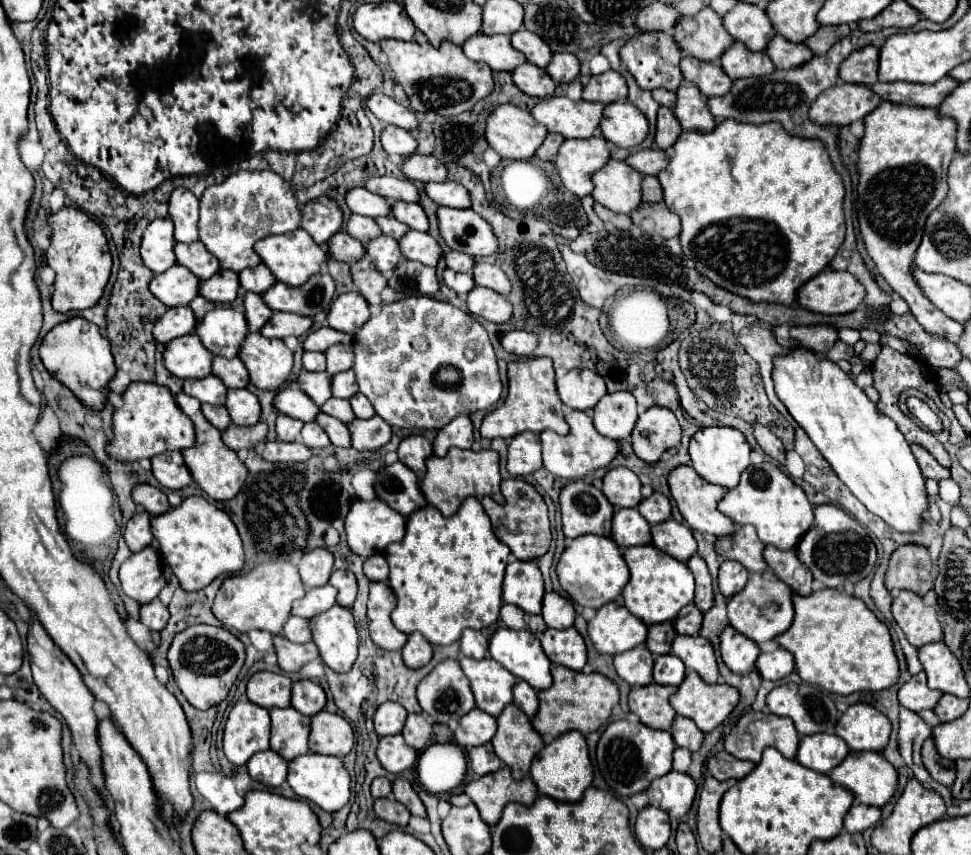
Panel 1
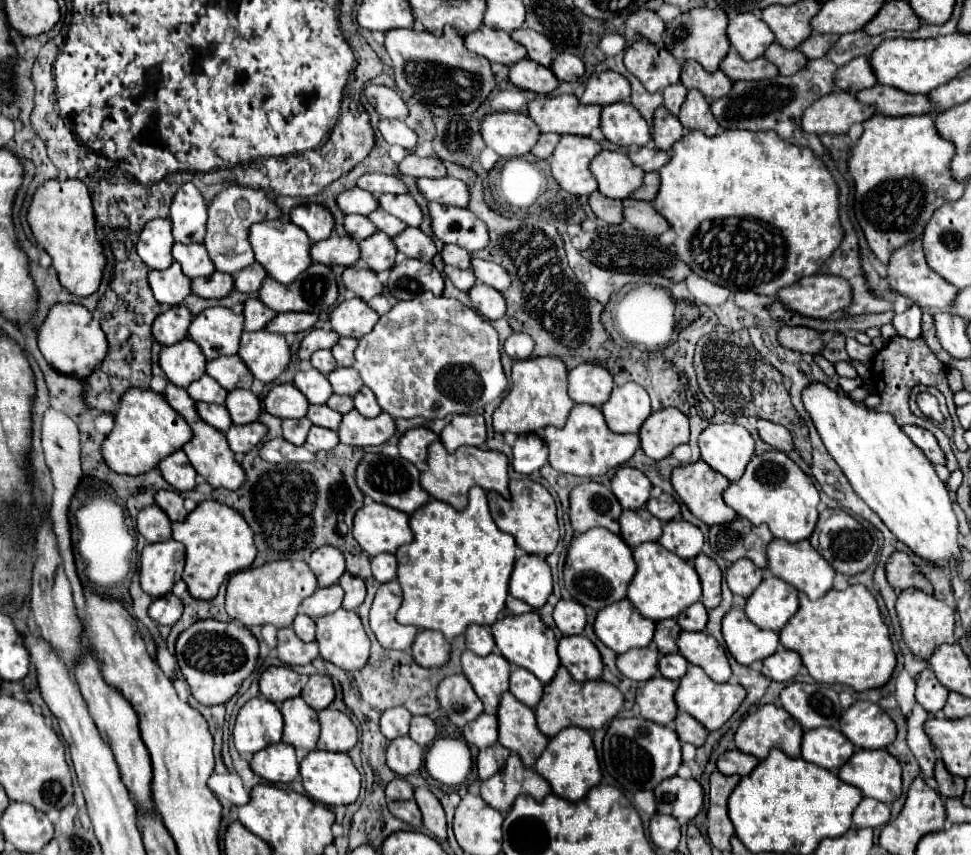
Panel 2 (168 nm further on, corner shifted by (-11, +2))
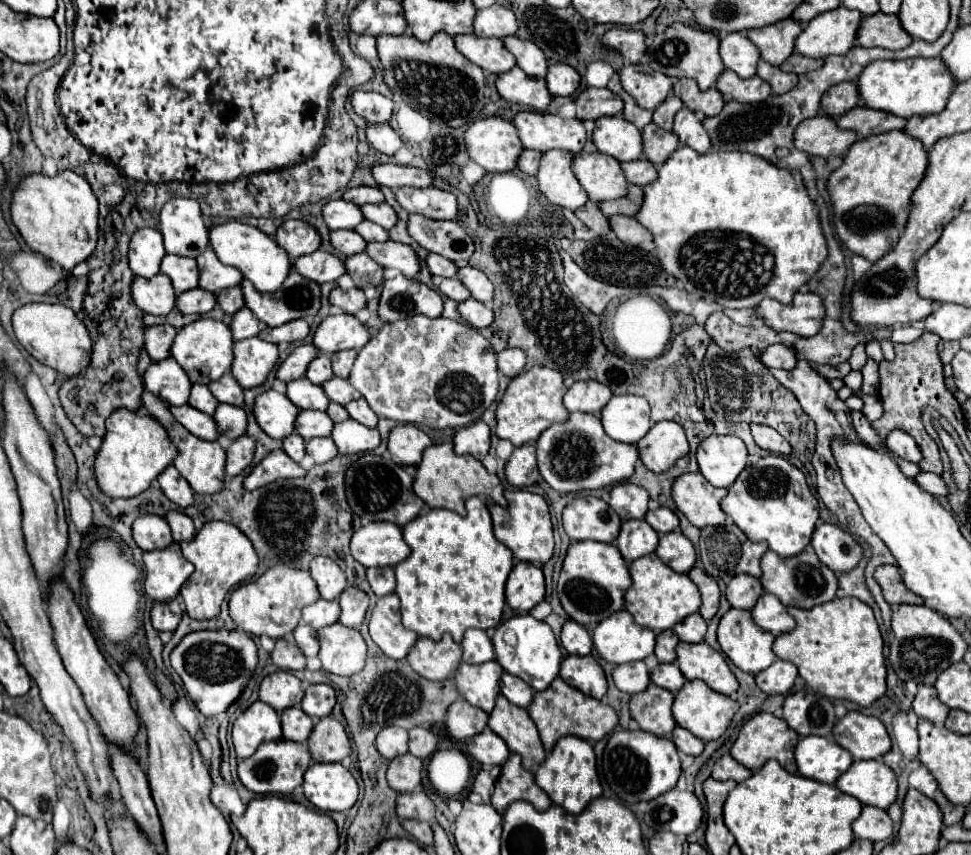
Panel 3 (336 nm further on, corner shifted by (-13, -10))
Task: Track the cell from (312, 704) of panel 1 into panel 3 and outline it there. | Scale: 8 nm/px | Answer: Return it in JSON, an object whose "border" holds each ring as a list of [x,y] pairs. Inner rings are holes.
{"border":[[[310,684],[302,700],[302,710],[312,720],[320,720],[332,712],[334,704],[336,704],[336,692],[330,684]]]}

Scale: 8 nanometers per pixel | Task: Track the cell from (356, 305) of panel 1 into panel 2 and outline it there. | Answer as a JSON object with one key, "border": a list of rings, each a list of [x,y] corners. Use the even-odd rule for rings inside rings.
{"border":[[[360,298],[340,302],[330,314],[330,326],[338,336],[344,334],[368,334],[378,322],[378,314]]]}

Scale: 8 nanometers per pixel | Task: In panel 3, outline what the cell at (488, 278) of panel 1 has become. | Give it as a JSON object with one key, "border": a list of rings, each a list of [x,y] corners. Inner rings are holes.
{"border":[[[472,266],[458,268],[458,278],[472,292],[472,296],[476,300],[480,300],[484,304],[492,302],[492,298],[494,298],[494,284],[478,268],[472,268]]]}

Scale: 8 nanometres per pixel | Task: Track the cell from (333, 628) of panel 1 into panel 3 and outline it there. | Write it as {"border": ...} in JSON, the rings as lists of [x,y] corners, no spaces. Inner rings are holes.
{"border":[[[340,622],[318,630],[322,668],[330,674],[352,676],[366,664],[366,642],[354,628],[346,628]]]}

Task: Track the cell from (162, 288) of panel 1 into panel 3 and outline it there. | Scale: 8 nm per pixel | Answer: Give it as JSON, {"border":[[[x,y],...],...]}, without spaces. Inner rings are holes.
{"border":[[[166,274],[154,278],[136,276],[132,282],[132,298],[140,310],[154,316],[166,316],[176,308],[176,290]]]}

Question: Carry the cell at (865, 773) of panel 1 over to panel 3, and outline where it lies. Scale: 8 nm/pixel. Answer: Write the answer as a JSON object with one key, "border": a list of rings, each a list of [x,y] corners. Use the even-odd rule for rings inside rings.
{"border":[[[854,760],[850,770],[842,774],[836,786],[858,798],[864,806],[888,810],[898,796],[898,782],[892,768],[882,760]]]}

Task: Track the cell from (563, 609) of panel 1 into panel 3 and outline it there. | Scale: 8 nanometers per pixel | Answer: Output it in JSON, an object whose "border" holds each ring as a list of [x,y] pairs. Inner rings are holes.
{"border":[[[566,620],[562,626],[562,634],[560,634],[562,646],[566,648],[568,654],[578,654],[578,656],[586,656],[592,650],[592,640],[588,636],[588,630],[574,622],[574,620]]]}

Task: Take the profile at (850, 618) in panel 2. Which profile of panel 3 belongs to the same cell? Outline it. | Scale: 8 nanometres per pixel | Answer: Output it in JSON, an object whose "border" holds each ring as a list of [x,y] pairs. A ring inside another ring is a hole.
{"border":[[[834,598],[828,604],[810,610],[788,608],[798,626],[776,638],[774,654],[780,660],[796,664],[806,684],[826,696],[842,698],[860,706],[870,706],[886,694],[886,658],[884,642],[868,604],[858,598]]]}

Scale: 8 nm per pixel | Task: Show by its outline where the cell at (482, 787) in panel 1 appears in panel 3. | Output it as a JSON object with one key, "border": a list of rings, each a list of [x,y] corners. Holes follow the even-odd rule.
{"border":[[[512,754],[510,760],[502,766],[502,774],[494,786],[490,806],[494,806],[498,814],[504,814],[506,808],[516,800],[526,800],[536,810],[546,810],[552,806],[548,794],[534,782],[534,774],[522,768],[518,754]]]}

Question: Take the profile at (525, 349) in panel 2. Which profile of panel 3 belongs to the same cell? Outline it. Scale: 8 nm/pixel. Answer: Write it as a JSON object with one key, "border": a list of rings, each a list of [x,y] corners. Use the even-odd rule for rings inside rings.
{"border":[[[506,348],[496,358],[498,358],[498,368],[510,378],[520,374],[526,364],[526,352],[518,350],[518,348]]]}

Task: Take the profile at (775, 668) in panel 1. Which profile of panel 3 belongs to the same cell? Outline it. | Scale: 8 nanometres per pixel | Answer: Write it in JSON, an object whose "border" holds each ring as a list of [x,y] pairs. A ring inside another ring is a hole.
{"border":[[[776,660],[772,666],[768,666],[756,676],[756,684],[766,694],[786,694],[794,686],[796,676],[798,676],[798,670],[794,664]]]}

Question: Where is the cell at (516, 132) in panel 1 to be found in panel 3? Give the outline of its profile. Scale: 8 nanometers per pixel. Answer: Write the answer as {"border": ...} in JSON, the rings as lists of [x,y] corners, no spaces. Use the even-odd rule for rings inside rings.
{"border":[[[500,116],[476,120],[464,134],[468,156],[486,168],[486,172],[512,172],[518,164],[518,154],[524,146],[512,122]]]}

